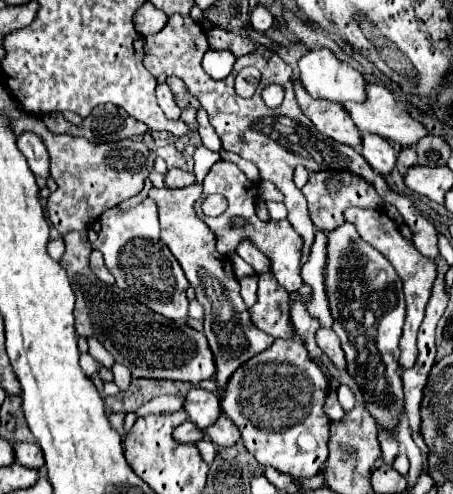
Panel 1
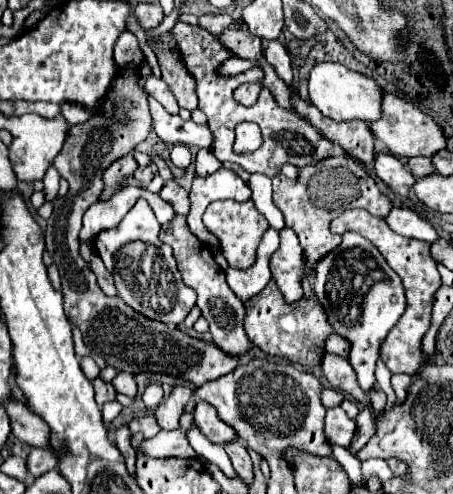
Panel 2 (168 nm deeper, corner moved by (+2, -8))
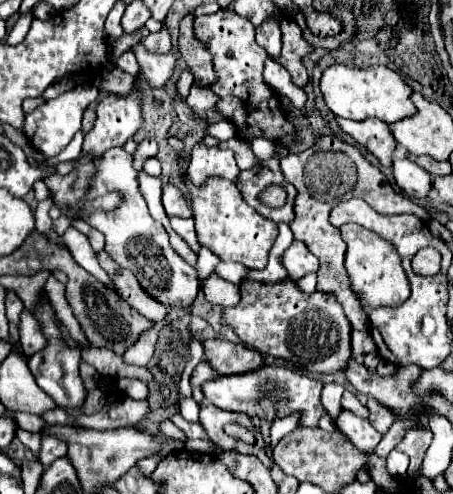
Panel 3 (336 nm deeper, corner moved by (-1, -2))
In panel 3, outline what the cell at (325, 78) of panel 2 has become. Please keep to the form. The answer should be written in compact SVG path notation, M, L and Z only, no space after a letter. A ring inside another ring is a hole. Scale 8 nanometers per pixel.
M332 64L322 72L320 90L322 90L326 106L340 118L364 120L372 116L386 124L392 124L416 112L414 104L410 102L412 88L394 70L388 70L384 66L356 68L356 66L346 66L346 64Z

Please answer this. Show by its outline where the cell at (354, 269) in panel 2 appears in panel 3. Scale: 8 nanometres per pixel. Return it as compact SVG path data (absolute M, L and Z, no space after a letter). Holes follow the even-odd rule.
M344 224L340 230L348 244L344 266L350 278L350 288L356 294L362 312L366 314L368 308L396 308L406 302L410 296L410 284L396 250L386 240L378 238L378 234L358 224Z

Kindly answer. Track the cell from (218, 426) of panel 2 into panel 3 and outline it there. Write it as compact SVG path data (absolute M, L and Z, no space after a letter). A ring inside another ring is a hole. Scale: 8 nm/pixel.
M202 404L200 406L200 422L208 434L208 438L220 448L220 450L236 450L236 452L242 452L242 454L254 454L258 456L264 466L272 466L272 460L266 456L266 450L264 450L264 439L260 434L259 429L254 427L252 420L248 420L244 414L236 414L236 412L226 412L226 410L218 410L216 406L212 404ZM230 422L236 422L248 430L254 430L254 436L256 436L256 442L254 444L248 444L248 442L242 442L238 438L232 438L224 432L224 426L230 424Z

